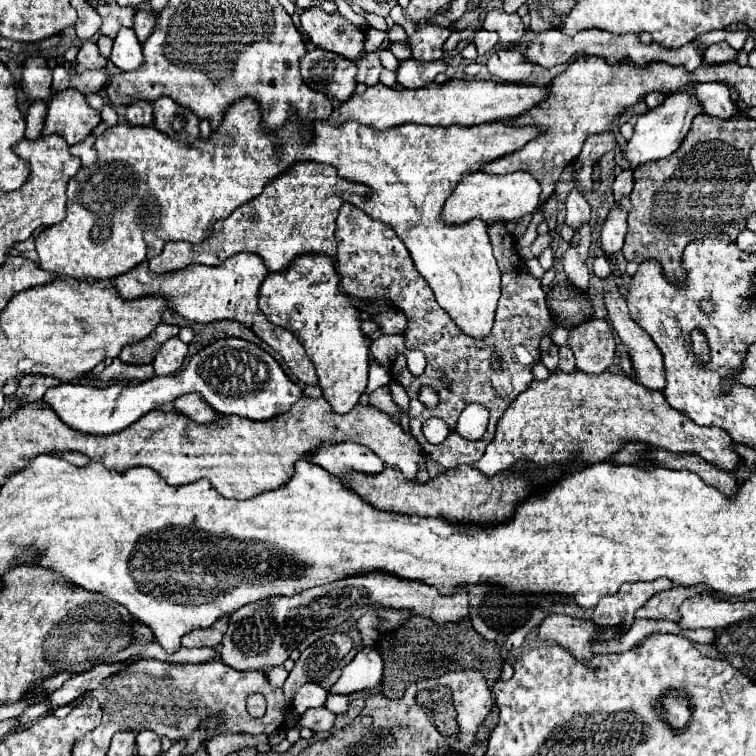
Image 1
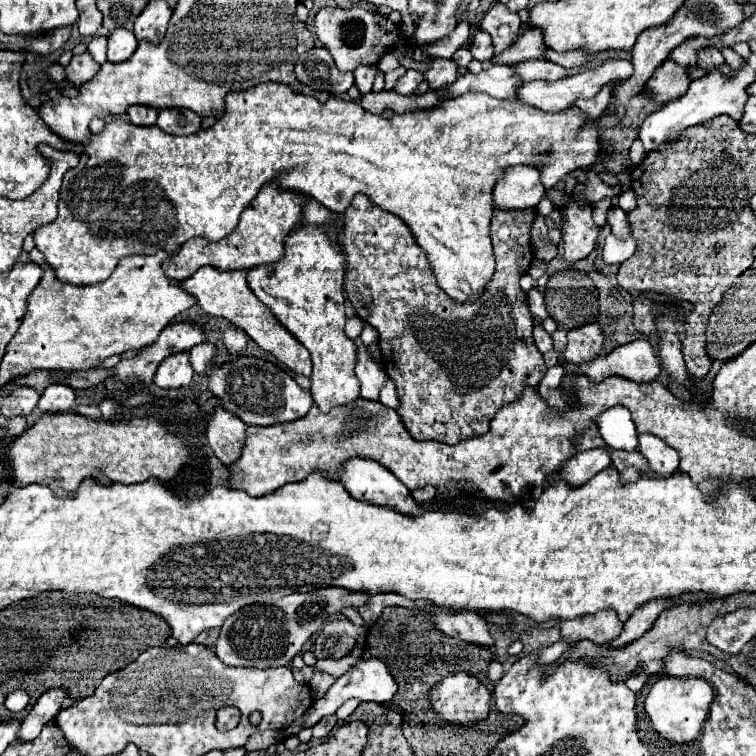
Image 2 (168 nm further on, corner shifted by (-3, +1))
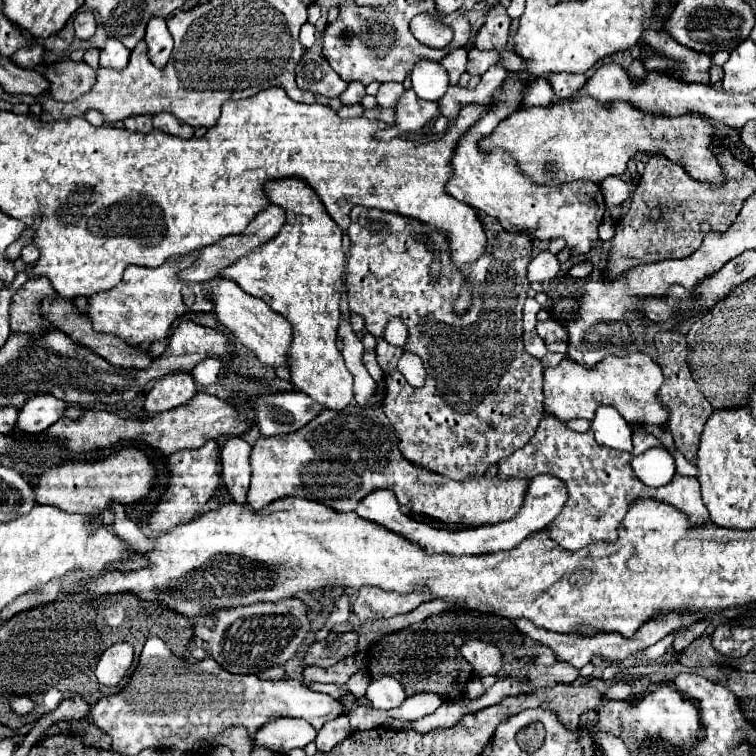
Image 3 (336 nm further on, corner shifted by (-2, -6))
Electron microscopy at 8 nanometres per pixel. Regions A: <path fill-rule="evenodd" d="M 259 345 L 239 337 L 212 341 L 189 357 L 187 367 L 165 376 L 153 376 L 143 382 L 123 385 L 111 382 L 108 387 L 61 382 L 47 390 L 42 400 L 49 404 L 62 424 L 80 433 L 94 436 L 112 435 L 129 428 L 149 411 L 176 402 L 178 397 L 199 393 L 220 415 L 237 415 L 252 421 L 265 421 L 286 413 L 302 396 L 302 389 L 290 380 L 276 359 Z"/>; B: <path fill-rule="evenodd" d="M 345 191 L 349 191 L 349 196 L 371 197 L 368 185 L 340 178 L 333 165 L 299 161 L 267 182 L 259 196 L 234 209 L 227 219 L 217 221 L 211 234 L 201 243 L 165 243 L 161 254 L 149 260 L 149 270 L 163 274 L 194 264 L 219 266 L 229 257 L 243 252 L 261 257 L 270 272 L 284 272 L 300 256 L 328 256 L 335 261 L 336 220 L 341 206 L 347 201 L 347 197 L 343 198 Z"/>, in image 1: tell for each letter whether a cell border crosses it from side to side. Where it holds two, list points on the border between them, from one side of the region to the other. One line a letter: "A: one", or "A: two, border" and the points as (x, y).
A: one
B: one

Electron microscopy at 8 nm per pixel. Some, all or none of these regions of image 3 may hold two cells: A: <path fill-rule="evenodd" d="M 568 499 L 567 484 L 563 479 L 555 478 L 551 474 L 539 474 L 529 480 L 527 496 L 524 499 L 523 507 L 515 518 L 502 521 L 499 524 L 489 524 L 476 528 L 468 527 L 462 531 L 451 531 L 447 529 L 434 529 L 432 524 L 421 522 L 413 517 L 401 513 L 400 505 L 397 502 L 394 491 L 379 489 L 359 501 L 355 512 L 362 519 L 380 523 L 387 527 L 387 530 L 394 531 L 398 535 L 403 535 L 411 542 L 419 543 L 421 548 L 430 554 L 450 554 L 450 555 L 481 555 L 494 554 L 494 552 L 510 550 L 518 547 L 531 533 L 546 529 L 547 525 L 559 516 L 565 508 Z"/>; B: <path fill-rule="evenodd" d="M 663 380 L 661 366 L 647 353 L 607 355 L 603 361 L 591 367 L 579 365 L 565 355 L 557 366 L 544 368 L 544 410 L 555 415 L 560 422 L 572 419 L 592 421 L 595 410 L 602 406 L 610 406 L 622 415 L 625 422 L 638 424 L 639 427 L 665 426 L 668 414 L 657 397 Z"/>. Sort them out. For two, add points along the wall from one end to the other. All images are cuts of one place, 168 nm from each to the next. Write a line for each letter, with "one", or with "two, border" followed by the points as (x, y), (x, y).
A: one
B: one

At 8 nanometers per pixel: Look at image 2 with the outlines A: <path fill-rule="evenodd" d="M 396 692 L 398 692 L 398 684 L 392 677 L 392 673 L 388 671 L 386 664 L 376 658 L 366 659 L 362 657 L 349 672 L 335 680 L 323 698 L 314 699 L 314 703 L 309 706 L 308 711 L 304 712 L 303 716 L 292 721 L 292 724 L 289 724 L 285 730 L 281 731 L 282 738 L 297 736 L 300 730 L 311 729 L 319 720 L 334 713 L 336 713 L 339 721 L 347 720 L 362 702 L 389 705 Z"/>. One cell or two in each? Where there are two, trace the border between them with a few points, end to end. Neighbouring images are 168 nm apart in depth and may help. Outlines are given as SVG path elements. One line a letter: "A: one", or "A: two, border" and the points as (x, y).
A: two, border (361, 702), (358, 699), (350, 698), (336, 712)

